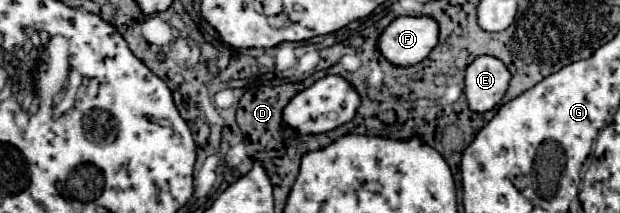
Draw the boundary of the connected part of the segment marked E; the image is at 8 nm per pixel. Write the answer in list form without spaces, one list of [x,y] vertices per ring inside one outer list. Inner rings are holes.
[[[491,55],[477,57],[465,69],[465,97],[471,111],[485,113],[499,105],[507,87],[511,73],[505,63]]]

